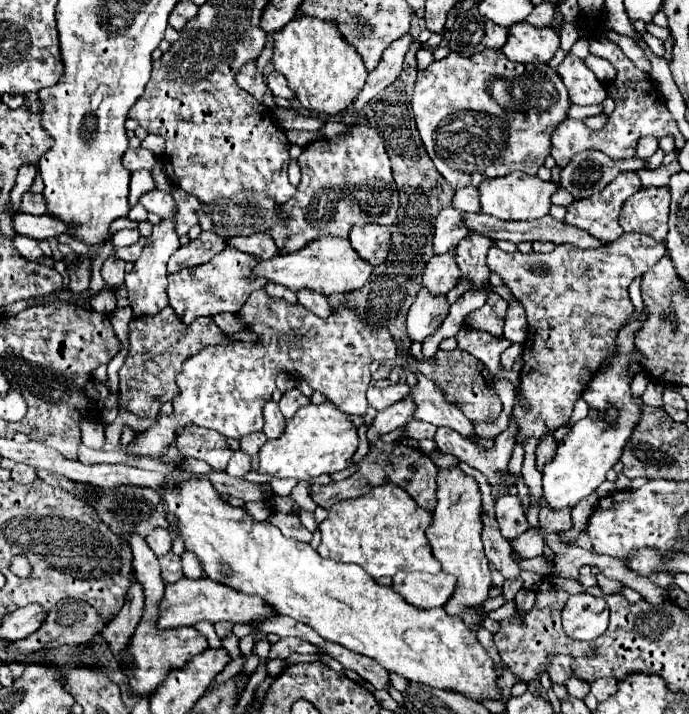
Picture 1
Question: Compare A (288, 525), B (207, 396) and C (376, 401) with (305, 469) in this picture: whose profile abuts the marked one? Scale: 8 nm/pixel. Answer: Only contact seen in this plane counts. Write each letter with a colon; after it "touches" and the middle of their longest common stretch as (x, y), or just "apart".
A: apart
B: touches (337, 407)
C: apart

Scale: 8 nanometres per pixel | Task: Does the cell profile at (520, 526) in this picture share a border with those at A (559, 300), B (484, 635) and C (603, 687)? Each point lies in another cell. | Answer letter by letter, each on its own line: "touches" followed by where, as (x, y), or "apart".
A: touches (527, 521)
B: apart
C: apart

